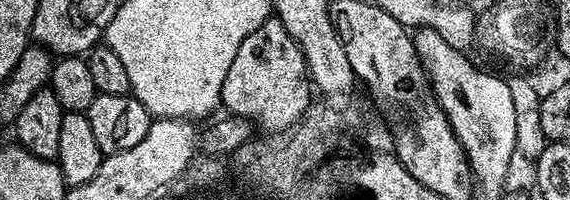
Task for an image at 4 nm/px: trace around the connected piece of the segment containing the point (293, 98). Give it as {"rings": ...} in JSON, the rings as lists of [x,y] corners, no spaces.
{"rings":[[[269,16],[238,47],[230,71],[222,83],[220,105],[228,108],[234,117],[244,117],[253,126],[265,129],[268,133],[280,133],[291,130],[293,125],[307,111],[314,101],[313,86],[308,76],[308,65],[304,62],[298,43],[286,31],[279,17]]]}

